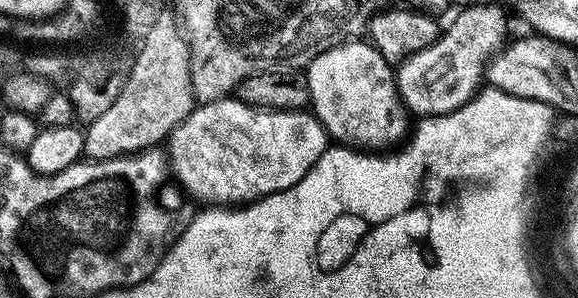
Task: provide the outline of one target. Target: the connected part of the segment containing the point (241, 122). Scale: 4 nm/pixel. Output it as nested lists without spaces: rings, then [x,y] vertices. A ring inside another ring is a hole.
[[[237,97],[195,106],[168,140],[172,171],[190,195],[203,199],[206,205],[242,205],[262,199],[296,185],[320,161],[328,146],[328,136],[315,115],[300,111],[263,111],[249,107]]]

